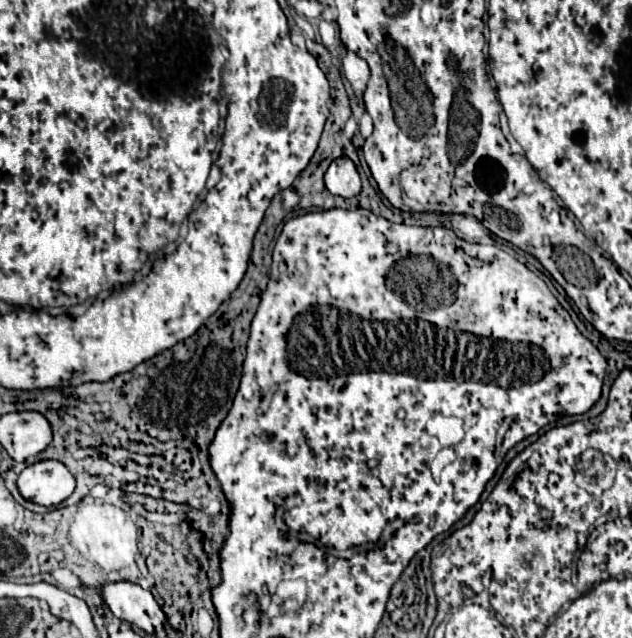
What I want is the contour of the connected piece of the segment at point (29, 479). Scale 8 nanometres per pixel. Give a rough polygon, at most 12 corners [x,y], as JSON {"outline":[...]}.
{"outline":[[61,461],[27,465],[17,487],[51,507],[73,493],[75,477]]}

